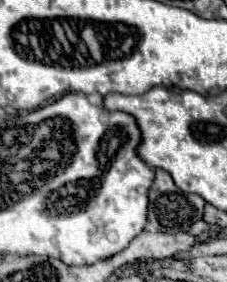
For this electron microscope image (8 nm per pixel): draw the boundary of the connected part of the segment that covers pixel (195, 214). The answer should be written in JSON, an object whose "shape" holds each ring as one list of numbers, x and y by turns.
{"shape":[[155,170,155,182,149,192,149,222,159,232,185,232,193,220,201,220,205,200,195,196,195,206,175,186,165,170]]}

